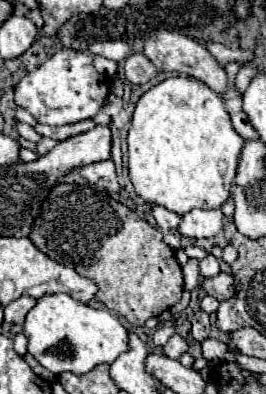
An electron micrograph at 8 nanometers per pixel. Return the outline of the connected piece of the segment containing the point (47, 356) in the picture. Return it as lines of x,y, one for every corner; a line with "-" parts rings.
51,294
37,300
25,318
23,334
29,340
29,352
49,372
73,372
83,376
97,364
111,364
119,354
129,350
129,330
125,324
103,308
93,308
67,294

